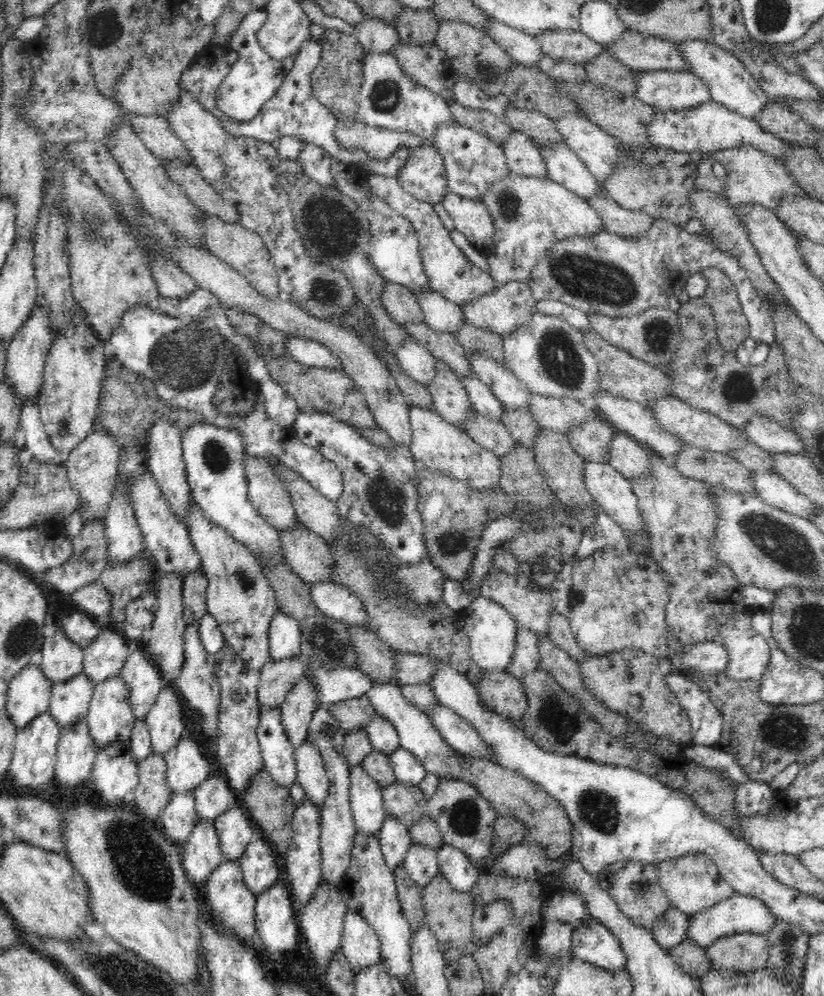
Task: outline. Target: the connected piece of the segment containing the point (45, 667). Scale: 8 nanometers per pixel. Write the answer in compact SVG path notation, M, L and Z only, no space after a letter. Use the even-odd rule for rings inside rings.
M62 630L43 640L43 643L40 667L54 685L58 682L68 682L70 678L83 673L85 651L71 642Z

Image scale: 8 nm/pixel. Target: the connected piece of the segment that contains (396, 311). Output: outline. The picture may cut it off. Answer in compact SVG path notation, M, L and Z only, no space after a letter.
M386 281L382 292L382 305L397 323L423 322L423 312L414 292L406 286Z

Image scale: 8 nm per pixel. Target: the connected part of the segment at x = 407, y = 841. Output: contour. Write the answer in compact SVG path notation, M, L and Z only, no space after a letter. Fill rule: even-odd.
M387 814L377 837L388 867L393 872L399 864L403 864L405 852L412 844L409 827Z

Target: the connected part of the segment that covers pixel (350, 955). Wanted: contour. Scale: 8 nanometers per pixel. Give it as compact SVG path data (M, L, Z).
M352 909L346 911L342 927L340 950L352 967L354 974L380 963L381 944L374 929L362 915Z

